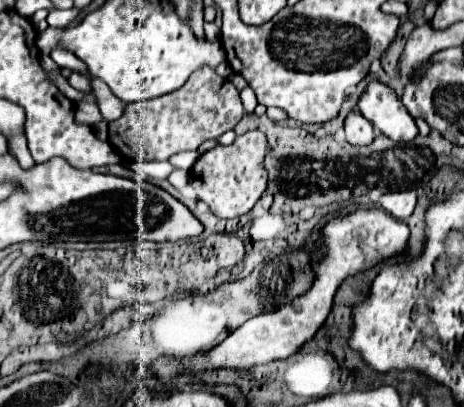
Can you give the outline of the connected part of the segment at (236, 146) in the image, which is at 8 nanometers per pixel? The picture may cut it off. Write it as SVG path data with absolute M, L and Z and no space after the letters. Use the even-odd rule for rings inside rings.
M250 130L238 136L230 146L214 146L206 154L202 154L192 166L190 182L200 182L200 200L208 204L208 208L218 218L236 218L246 214L266 190L266 170L262 168L262 158L266 156L266 136L260 130ZM200 170L200 176L196 176Z

